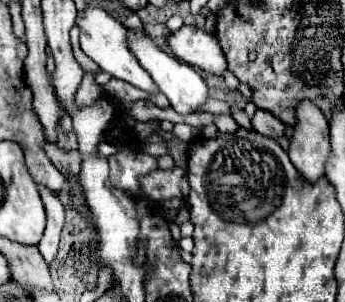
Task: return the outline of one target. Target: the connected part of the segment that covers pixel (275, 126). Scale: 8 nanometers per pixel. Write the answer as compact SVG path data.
M257 108L257 112L255 112L253 118L251 118L251 126L253 126L257 132L269 136L269 138L279 138L281 134L285 134L283 122L279 122L275 116L267 114L267 110L259 110L259 108Z

